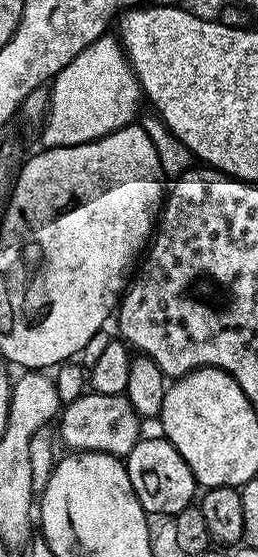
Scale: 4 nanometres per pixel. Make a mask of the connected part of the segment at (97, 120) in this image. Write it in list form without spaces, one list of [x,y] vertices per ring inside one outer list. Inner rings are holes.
[[[112,34],[101,36],[54,77],[41,143],[45,148],[82,145],[125,128],[139,115],[143,96],[121,41]]]

